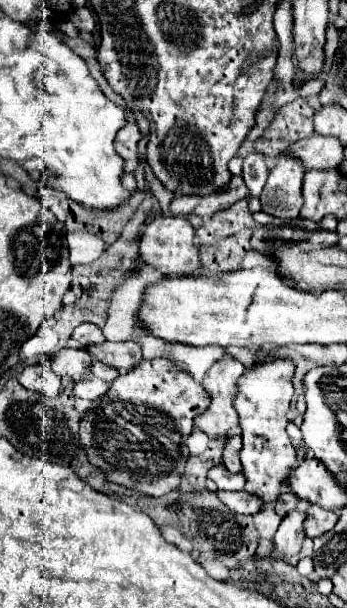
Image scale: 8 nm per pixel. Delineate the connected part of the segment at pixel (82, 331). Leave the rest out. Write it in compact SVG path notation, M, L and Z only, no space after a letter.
M80 324L80 326L72 332L72 338L74 338L76 342L80 342L84 348L86 348L86 346L92 346L92 344L100 344L100 342L106 340L104 334L102 334L102 330L100 330L98 326L94 326L94 324Z

